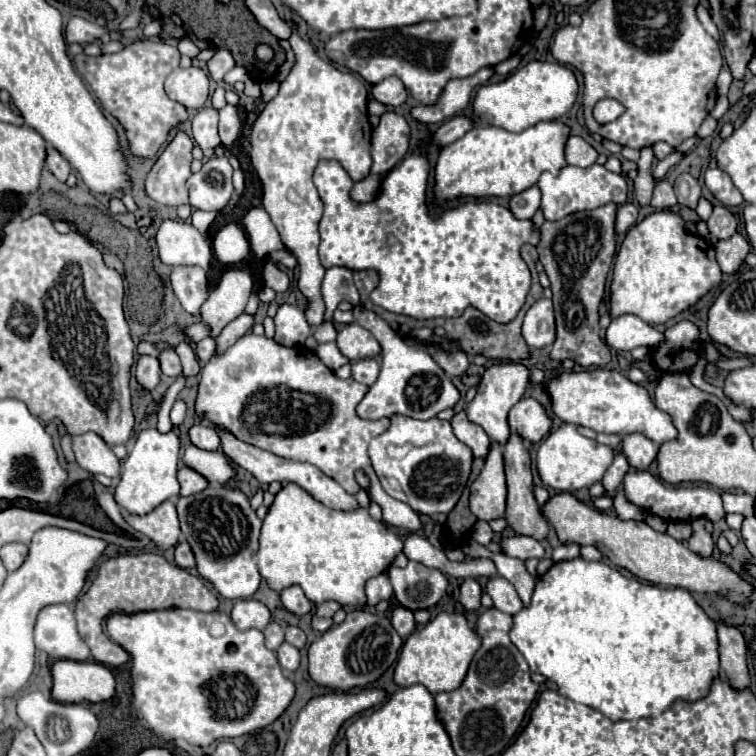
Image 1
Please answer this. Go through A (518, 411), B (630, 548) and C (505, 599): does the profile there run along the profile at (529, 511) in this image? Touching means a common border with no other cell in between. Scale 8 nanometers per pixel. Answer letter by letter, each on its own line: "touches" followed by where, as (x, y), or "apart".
A: touches (520, 437)
B: touches (543, 516)
C: apart

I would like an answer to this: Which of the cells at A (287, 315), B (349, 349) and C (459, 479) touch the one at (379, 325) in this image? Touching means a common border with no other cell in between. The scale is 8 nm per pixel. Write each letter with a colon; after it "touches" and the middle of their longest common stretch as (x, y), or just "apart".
A: apart
B: touches (372, 335)
C: touches (412, 417)

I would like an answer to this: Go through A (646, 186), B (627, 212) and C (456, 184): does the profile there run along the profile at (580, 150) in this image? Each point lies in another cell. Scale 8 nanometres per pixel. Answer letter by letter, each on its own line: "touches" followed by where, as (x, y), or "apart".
A: apart
B: apart
C: touches (563, 151)

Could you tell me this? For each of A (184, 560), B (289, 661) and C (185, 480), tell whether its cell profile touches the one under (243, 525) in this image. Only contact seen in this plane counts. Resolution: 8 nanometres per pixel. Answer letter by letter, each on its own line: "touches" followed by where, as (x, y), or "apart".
A: touches (191, 550)
B: apart
C: touches (196, 492)

